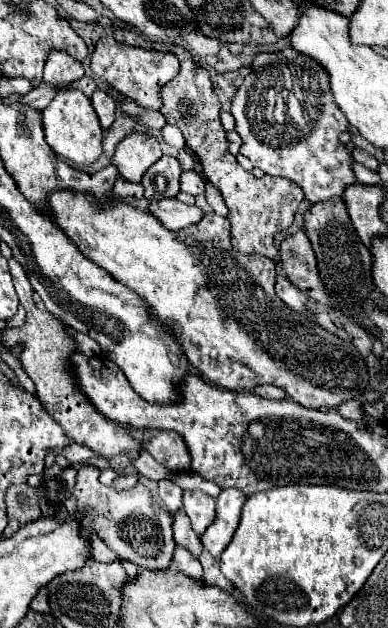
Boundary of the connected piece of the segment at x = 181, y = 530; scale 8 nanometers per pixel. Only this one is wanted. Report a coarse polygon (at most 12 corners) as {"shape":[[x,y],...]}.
{"shape":[[184,509],[174,513],[172,523],[176,545],[198,557],[200,537],[194,535]]}

